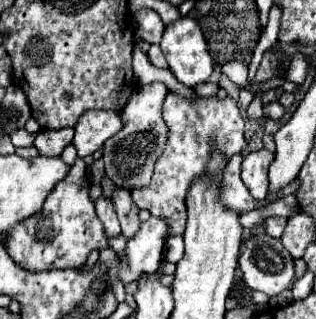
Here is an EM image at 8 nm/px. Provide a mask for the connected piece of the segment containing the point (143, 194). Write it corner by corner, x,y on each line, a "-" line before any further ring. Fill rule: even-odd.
168,93
164,99
164,121
168,125
168,139
164,145
162,155
158,157
154,165
154,175
148,187
140,187
132,191
132,199
140,209
148,209
154,217
162,217
168,223
168,235
182,235
184,233
184,195
188,193
188,187
194,177
200,177
204,173
204,167
208,163
210,149
214,145
222,147
226,157
230,159
236,153
246,153
246,139
244,139
244,119
242,113
232,97
218,99
218,97
194,97
186,99
176,93

